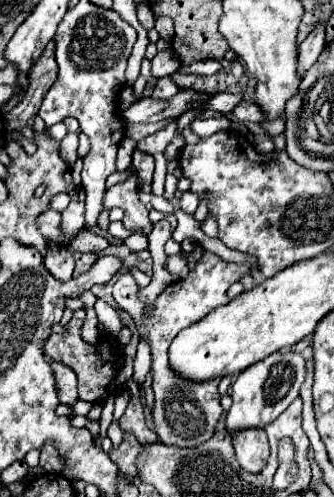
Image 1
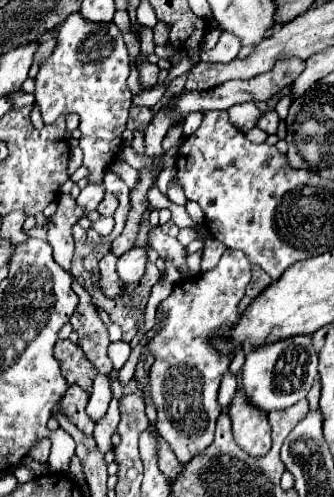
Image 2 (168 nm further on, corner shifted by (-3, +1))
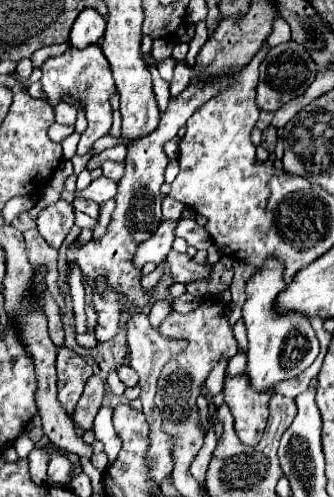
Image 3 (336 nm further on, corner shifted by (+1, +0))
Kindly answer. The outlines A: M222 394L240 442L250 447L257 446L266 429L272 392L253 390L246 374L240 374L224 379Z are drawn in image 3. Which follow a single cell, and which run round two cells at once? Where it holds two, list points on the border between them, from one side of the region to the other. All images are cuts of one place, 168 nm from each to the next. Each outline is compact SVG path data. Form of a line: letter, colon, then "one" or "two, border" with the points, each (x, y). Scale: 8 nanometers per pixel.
A: one

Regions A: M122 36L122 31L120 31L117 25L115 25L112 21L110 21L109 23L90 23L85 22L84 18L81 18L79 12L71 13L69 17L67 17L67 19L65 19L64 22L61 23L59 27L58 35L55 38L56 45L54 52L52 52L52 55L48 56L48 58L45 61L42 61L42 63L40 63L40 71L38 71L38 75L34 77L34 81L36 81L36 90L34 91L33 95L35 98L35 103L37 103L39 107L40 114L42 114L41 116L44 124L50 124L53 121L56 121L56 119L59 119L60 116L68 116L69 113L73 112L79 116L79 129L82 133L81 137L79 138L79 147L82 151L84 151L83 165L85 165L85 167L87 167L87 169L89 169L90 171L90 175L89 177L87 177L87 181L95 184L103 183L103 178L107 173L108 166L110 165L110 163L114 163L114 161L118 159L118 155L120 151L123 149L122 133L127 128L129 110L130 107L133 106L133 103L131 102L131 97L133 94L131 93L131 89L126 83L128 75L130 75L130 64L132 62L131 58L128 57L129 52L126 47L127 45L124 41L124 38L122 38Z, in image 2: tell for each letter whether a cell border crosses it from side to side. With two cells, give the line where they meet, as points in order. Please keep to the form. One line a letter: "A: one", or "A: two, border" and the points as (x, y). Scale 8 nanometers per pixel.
A: one

